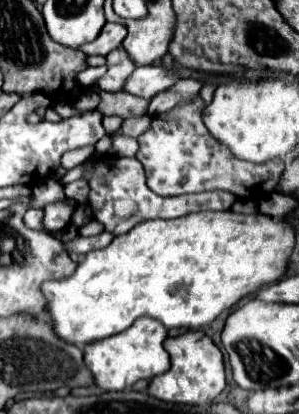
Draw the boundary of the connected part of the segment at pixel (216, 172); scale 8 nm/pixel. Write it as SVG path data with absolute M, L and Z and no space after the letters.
M197 94L191 102L179 104L169 112L151 116L151 126L137 138L137 160L145 168L147 186L159 196L227 190L241 200L255 198L261 190L263 194L275 192L281 178L279 168L231 158L231 152L225 146L219 146L215 138L211 138L211 132L205 128L201 120L201 110L203 100Z

